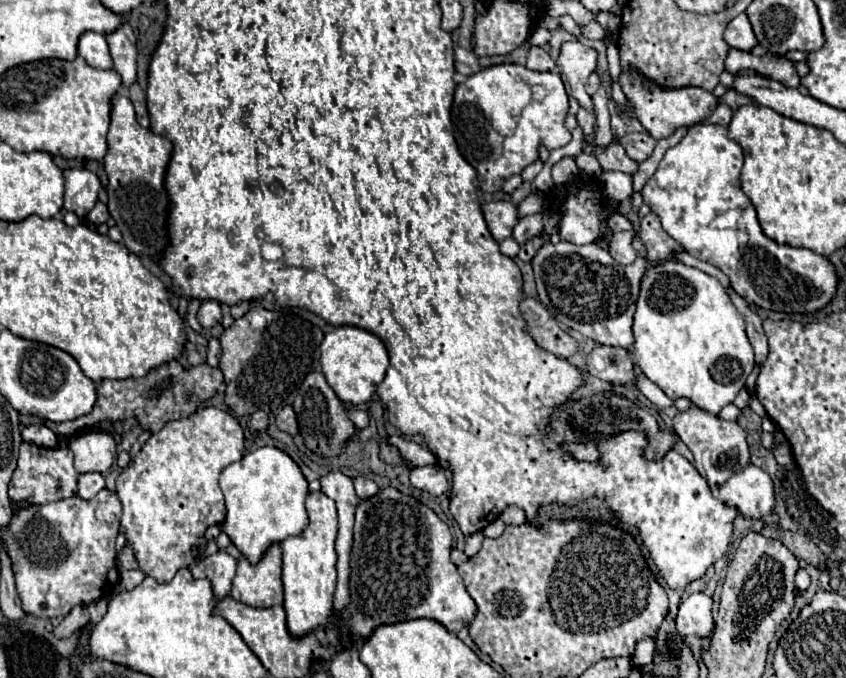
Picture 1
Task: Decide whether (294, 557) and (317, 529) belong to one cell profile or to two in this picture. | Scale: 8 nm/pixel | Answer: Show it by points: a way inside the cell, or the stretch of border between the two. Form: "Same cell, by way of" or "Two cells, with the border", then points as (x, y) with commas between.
Same cell, by way of (317, 538)

